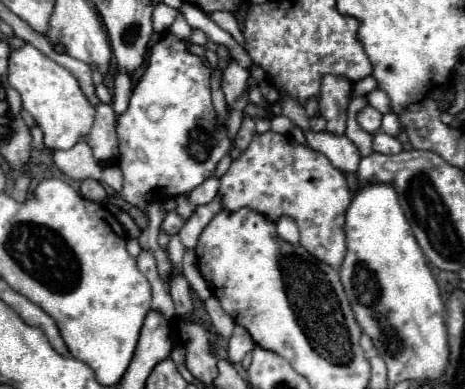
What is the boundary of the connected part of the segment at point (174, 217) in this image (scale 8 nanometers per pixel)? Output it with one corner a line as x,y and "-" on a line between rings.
167,213
165,219
163,219
163,223
161,223
161,229
167,231
169,235
175,235
183,227
183,223
185,221
183,221
183,217
179,213

